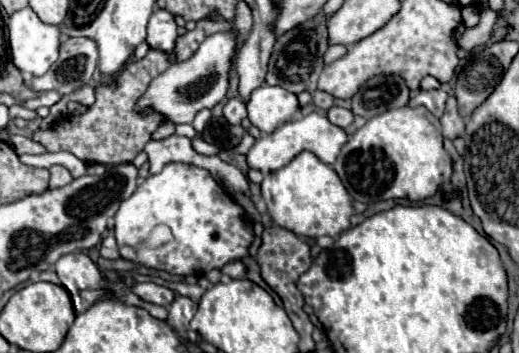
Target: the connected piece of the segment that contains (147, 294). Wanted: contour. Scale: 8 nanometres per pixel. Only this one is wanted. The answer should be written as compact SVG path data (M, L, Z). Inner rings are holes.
M153 282L137 283L133 287L133 293L137 293L143 301L163 305L163 307L169 307L171 301L175 299L175 293L171 289Z

